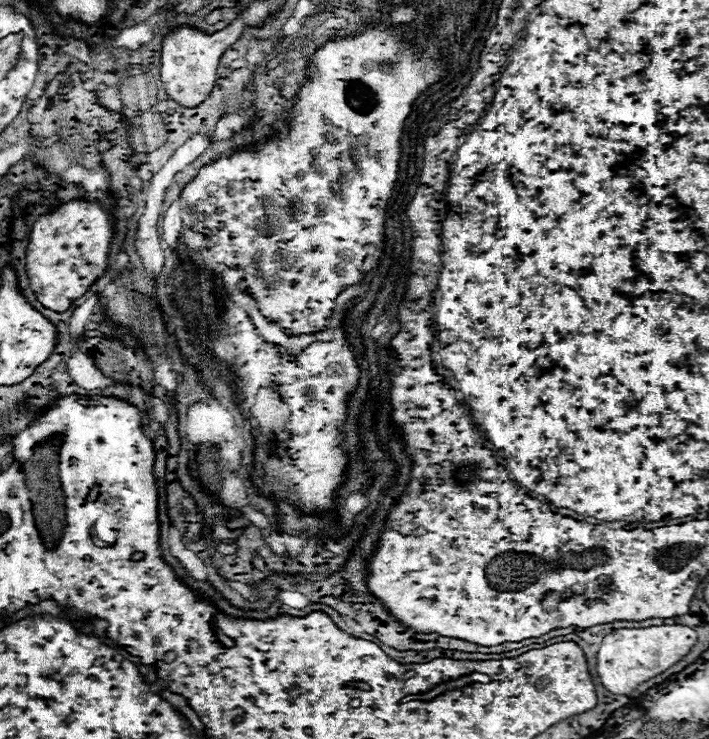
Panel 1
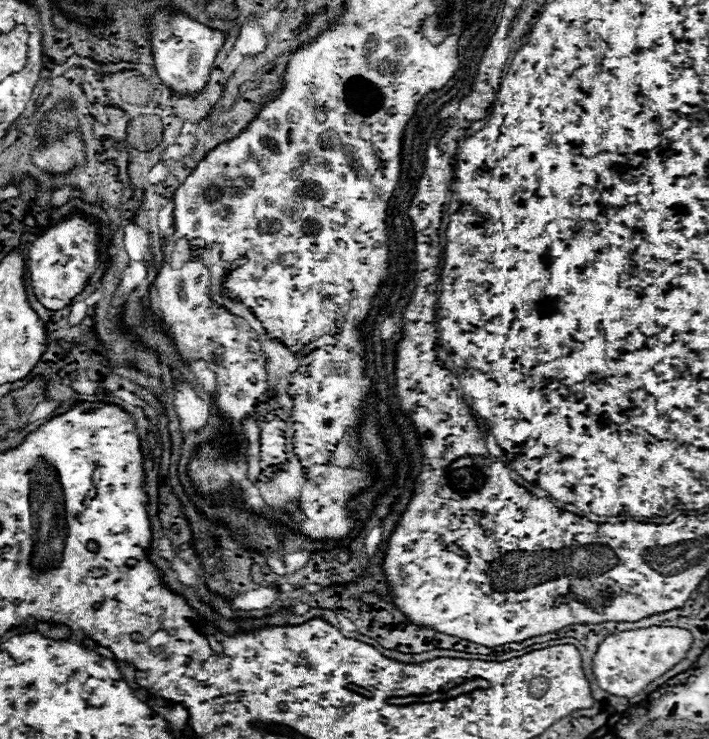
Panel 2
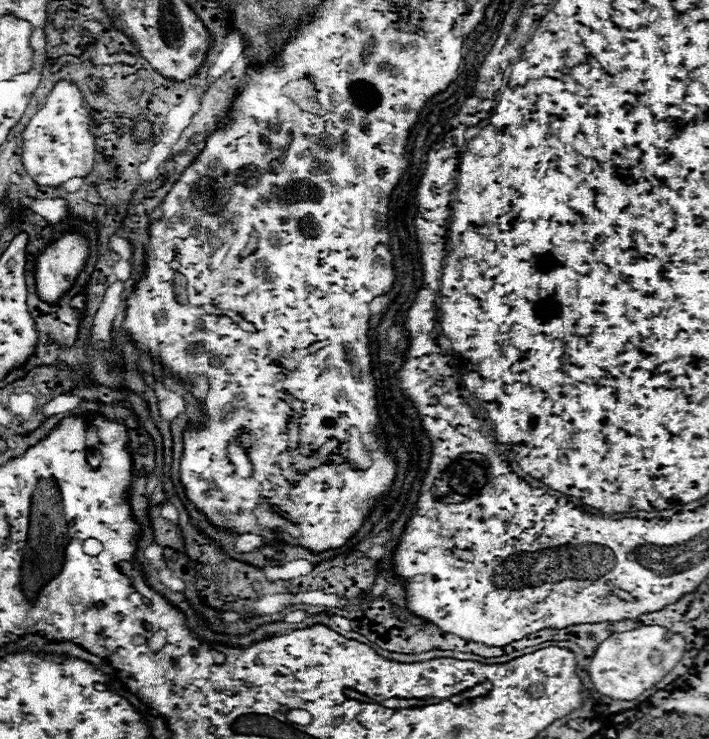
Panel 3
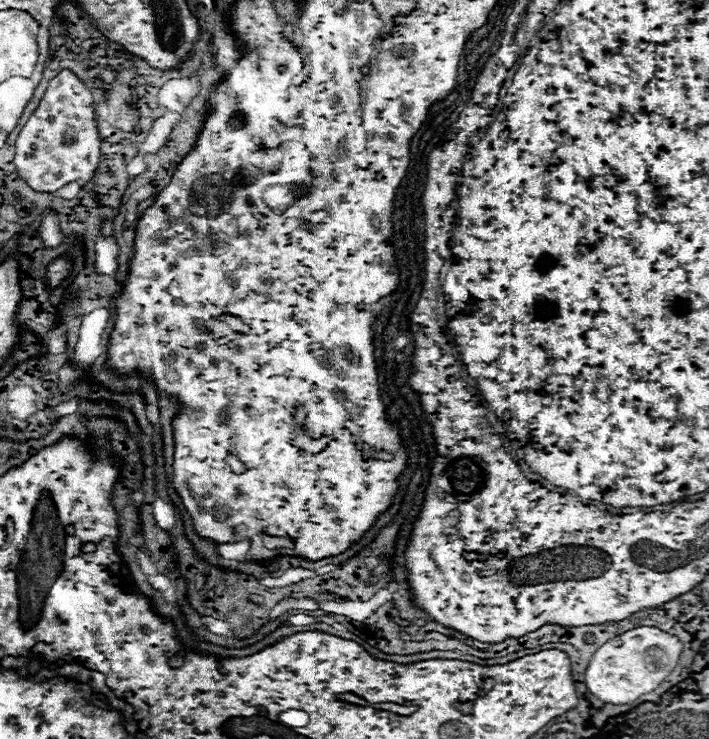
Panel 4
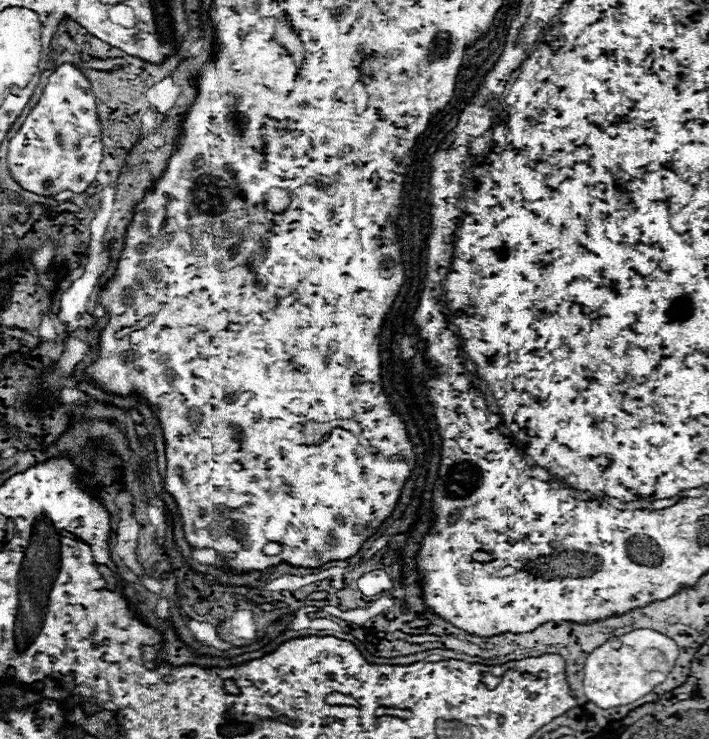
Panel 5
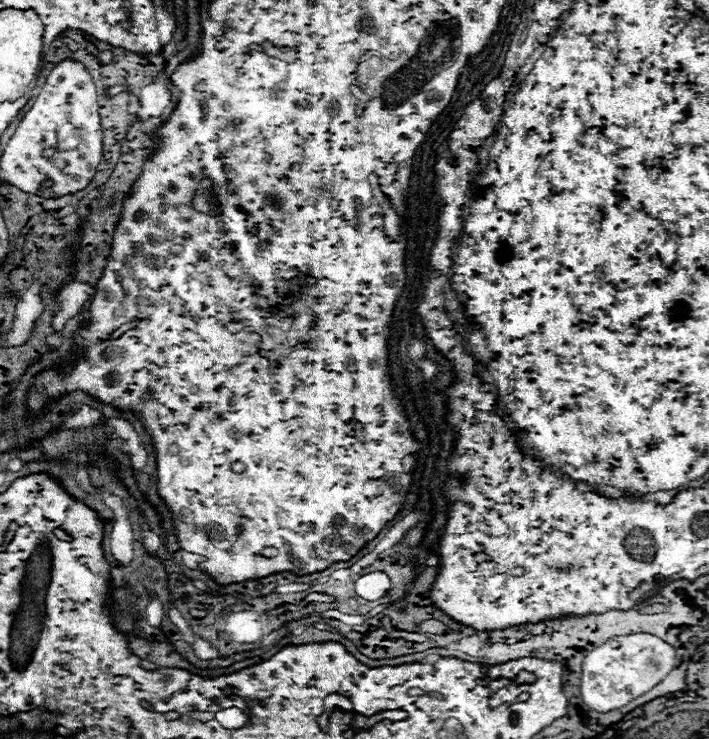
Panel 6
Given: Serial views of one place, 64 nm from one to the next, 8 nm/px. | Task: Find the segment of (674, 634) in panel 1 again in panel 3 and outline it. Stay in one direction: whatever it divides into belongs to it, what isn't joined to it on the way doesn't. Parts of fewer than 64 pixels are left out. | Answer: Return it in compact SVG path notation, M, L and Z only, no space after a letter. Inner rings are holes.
M640 626L606 638L592 656L588 676L602 696L630 702L642 692L650 690L654 684L658 684L680 662L684 650L686 642L680 634L672 634L660 626Z

